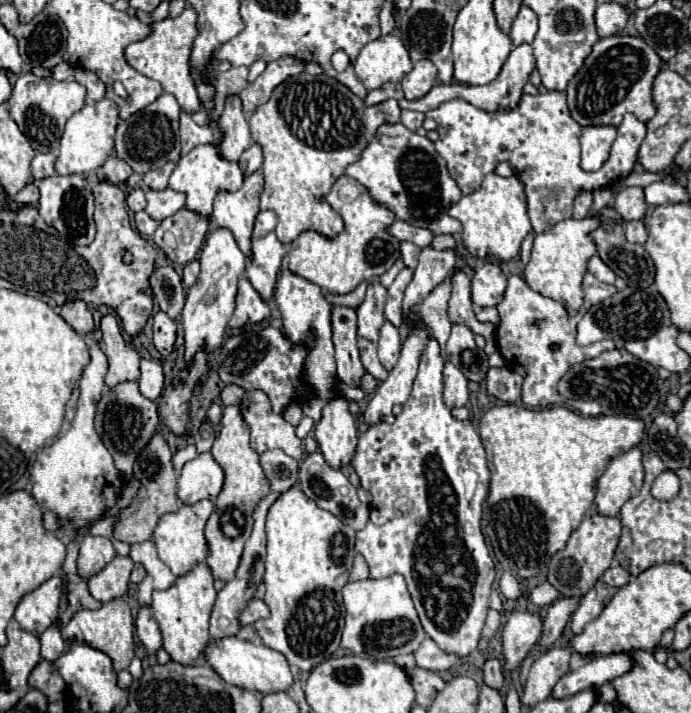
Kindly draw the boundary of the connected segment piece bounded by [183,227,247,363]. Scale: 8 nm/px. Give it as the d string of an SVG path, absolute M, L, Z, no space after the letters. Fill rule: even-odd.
M217 227L207 235L205 245L201 247L201 255L199 255L201 271L199 271L195 285L187 291L187 303L183 307L183 333L185 333L187 363L191 363L193 355L203 345L207 347L207 351L213 351L223 343L225 327L235 307L237 279L245 273L245 261L247 257L237 247L237 241L229 229Z

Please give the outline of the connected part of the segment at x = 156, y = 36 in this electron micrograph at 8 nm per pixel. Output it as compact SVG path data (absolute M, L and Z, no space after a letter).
M185 9L181 15L177 17L167 17L161 21L153 21L151 23L151 33L141 39L139 43L131 43L125 49L125 59L127 63L137 69L139 73L155 79L161 83L163 91L175 95L175 99L179 101L179 105L191 113L195 109L199 109L199 97L193 85L193 79L189 75L189 53L191 53L191 43L197 37L197 27L195 27L195 19L197 13L193 9Z

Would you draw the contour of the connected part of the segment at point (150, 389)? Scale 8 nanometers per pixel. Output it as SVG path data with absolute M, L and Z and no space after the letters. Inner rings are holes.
M143 359L141 361L141 377L139 377L139 389L147 399L157 399L163 391L163 371L157 361Z

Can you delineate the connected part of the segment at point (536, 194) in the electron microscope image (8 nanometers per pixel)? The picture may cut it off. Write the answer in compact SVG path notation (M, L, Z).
M549 91L539 95L523 95L515 111L489 113L473 107L463 99L441 103L437 109L425 113L437 121L439 139L435 149L447 161L449 175L457 181L459 189L475 193L487 173L495 171L501 161L509 161L525 185L527 215L535 233L551 231L559 221L569 219L573 213L573 199L581 191L595 191L625 179L635 163L641 141L645 139L647 125L633 113L627 113L617 129L617 139L611 147L609 161L599 171L585 171L579 165L579 135L581 125L571 117L565 91Z

